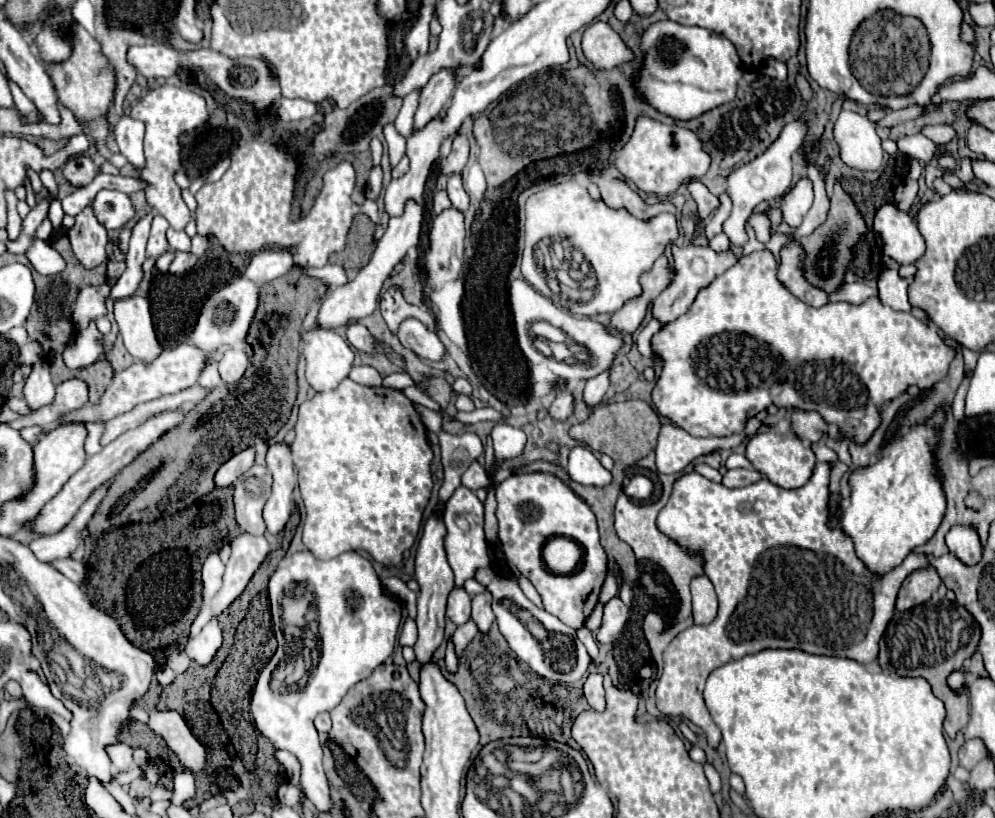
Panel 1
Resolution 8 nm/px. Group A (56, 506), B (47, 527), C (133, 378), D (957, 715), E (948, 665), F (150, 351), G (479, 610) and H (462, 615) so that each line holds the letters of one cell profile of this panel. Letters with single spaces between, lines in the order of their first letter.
A B
C
D E
F
G
H

